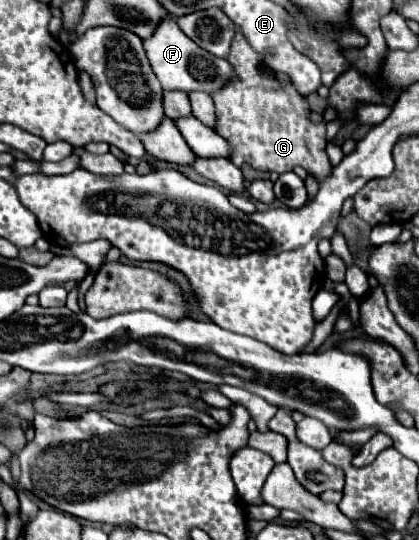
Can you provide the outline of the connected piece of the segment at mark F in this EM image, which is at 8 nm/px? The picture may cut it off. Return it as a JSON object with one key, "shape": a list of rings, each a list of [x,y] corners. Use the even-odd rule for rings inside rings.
{"shape":[[[164,17],[154,29],[150,39],[144,39],[144,51],[150,61],[150,67],[164,89],[180,89],[180,91],[206,91],[212,93],[226,85],[232,77],[232,67],[226,59],[214,57],[212,53],[200,49],[192,39],[188,39],[172,17]]]}

